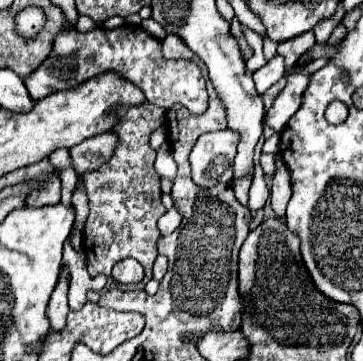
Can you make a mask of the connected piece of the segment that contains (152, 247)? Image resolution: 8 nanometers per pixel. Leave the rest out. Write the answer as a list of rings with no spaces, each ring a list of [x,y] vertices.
[[[143,102],[131,108],[111,108],[109,112],[115,112],[117,116],[117,124],[111,128],[111,132],[117,134],[117,146],[113,156],[101,168],[85,174],[85,190],[89,196],[91,212],[85,222],[83,250],[87,254],[89,276],[107,276],[107,286],[103,290],[119,286],[111,276],[111,268],[123,258],[135,258],[143,266],[145,278],[137,284],[121,284],[121,288],[143,290],[145,284],[153,278],[151,268],[157,258],[159,238],[157,220],[165,214],[165,206],[161,204],[163,192],[159,186],[159,176],[153,168],[155,150],[149,146],[149,136],[155,128],[163,124],[165,110],[159,106],[151,106],[149,102]]]

